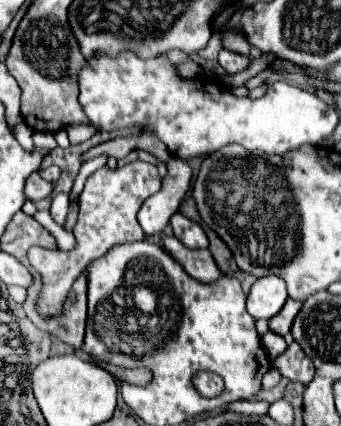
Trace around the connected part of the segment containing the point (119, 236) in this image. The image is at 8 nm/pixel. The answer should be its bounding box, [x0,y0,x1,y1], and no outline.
[28,160,162,320]

